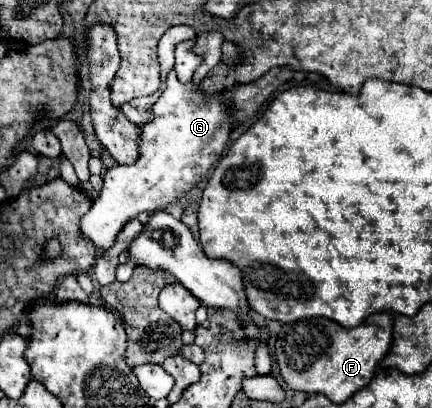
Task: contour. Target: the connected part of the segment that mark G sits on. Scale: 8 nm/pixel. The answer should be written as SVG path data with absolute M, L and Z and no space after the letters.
M172 70L166 80L166 90L154 104L154 120L142 126L140 160L132 166L118 164L106 170L100 198L92 202L92 208L82 218L82 234L100 250L108 250L128 220L136 218L140 212L152 214L164 210L166 204L192 190L220 160L230 132L232 110L226 108L224 94L204 96L192 82L182 84Z

